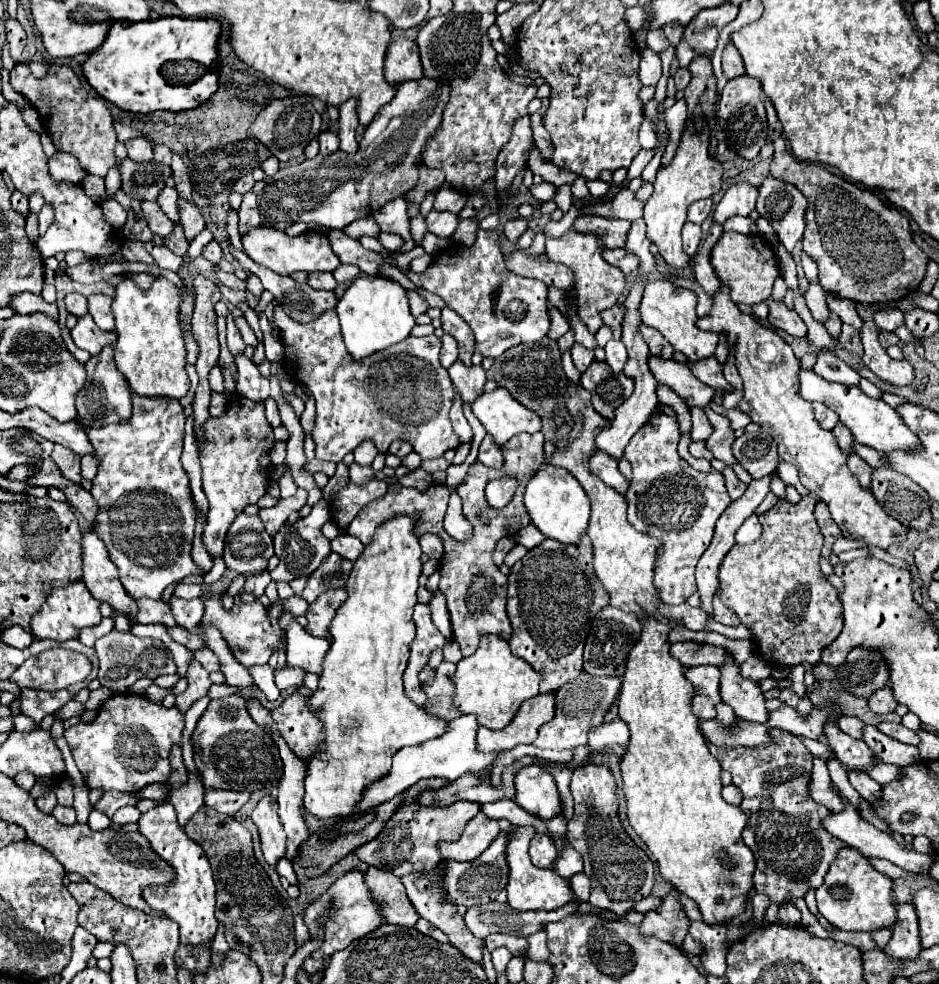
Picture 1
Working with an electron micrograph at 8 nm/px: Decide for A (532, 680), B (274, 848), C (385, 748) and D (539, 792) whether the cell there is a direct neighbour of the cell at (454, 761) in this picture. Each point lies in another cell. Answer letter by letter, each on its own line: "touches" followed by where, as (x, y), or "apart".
A: touches (474, 715)
B: apart
C: touches (391, 766)
D: apart

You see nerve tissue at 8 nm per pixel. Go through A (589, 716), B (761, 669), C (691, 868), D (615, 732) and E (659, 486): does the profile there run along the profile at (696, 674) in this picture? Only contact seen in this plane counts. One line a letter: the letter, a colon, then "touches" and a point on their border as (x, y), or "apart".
A: apart
B: apart
C: touches (693, 695)
D: apart
E: apart

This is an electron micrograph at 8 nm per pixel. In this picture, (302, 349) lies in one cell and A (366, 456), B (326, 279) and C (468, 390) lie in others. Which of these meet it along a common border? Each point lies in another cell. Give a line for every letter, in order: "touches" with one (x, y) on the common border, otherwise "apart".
A: touches (364, 440)
B: apart
C: touches (451, 379)

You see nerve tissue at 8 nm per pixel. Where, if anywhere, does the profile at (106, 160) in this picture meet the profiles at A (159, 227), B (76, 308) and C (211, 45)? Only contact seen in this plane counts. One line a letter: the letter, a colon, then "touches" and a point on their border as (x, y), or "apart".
A: apart
B: apart
C: touches (104, 99)

